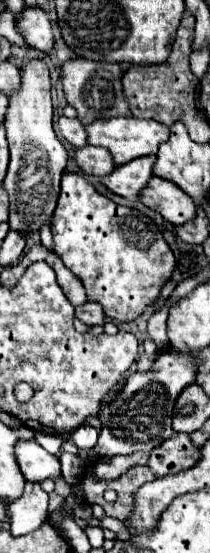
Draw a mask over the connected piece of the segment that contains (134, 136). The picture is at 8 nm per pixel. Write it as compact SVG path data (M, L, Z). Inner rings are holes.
M133 116L95 120L93 124L87 126L87 134L89 134L89 144L107 148L117 166L127 164L127 162L131 162L135 158L141 158L141 156L157 154L159 144L169 140L169 128L167 126L163 126L157 120L141 120L141 118L133 118Z

